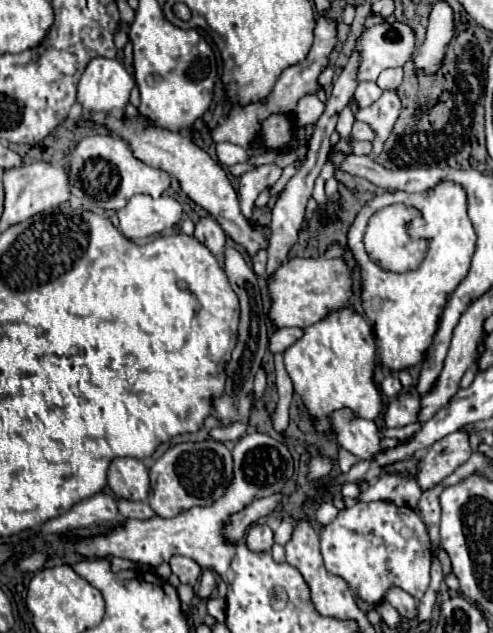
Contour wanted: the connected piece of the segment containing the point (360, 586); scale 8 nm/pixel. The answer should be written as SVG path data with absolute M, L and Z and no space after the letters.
M358 502L354 508L344 508L334 522L324 526L320 532L320 544L322 544L322 556L326 562L326 568L332 574L338 574L346 578L350 590L354 596L360 596L362 600L374 604L386 596L386 590L390 586L400 586L414 598L422 598L430 584L430 538L428 530L422 522L422 518L408 506L396 506L392 502Z

